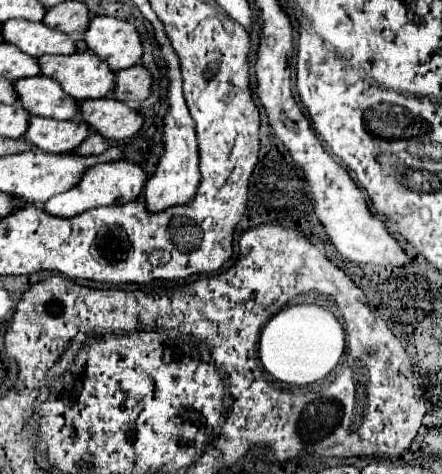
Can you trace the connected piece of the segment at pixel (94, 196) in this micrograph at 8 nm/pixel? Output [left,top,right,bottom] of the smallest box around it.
[45,161,147,217]

